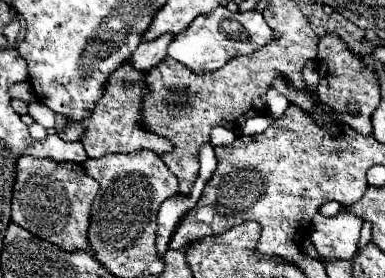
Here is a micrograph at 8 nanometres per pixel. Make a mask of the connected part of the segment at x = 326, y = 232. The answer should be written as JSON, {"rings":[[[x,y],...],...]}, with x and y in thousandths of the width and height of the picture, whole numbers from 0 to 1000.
{"rings":[[[891,748],[891,763],[870,784],[844,784],[823,763],[813,784],[808,863],[829,906],[829,928],[839,942],[912,935],[927,906],[938,813],[943,791],[901,748]]]}

